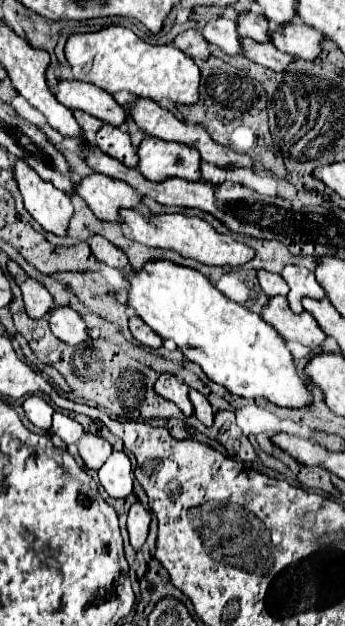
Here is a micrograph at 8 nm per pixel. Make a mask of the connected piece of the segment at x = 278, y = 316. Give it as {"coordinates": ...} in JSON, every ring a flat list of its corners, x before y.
{"coordinates":[[271,297,261,315,287,341,299,341,311,349,321,349,323,341,327,339,313,315,309,315,307,311,297,315,289,309,287,297]]}

